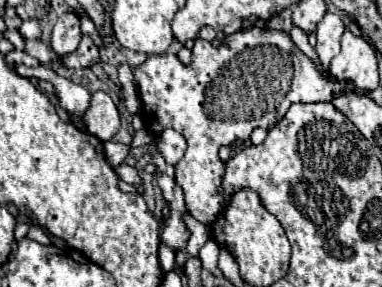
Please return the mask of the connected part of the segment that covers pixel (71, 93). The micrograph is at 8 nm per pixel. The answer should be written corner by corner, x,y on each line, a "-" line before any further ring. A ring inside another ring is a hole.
16,65
16,71
22,75
22,77
38,77
42,81
50,81
54,87
56,87
56,95
58,95
58,101
60,105
74,113
74,115
84,115
84,111
88,109
90,105
90,91
84,87
84,85
76,85
64,77
60,77
54,69
50,67
44,67
44,65
38,65
36,69
32,67
24,67
24,65

